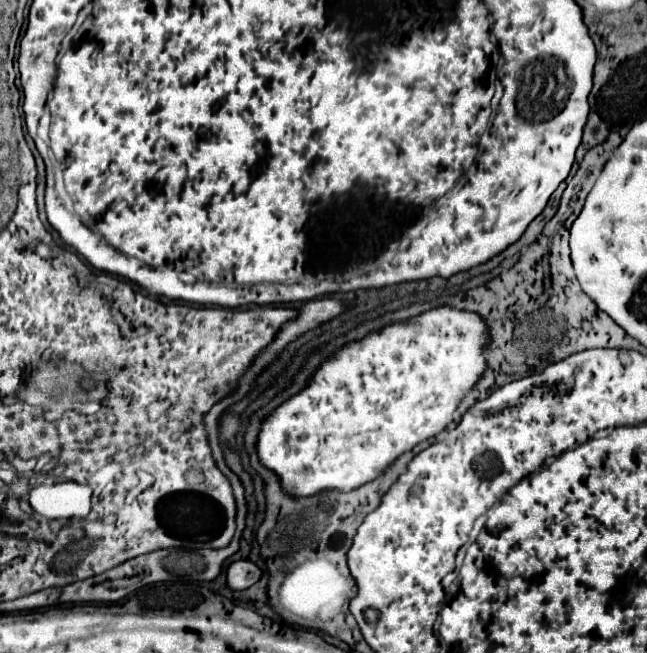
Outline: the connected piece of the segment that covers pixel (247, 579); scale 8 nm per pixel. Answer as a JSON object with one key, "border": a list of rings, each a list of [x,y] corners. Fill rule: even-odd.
{"border":[[[234,561],[226,569],[226,585],[232,591],[242,591],[260,579],[262,571],[252,561]]]}

